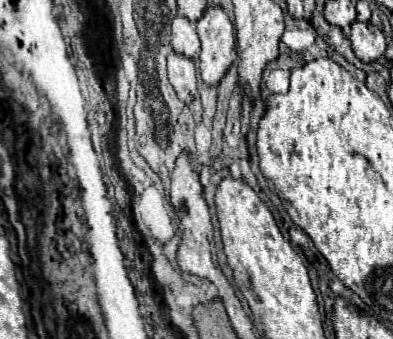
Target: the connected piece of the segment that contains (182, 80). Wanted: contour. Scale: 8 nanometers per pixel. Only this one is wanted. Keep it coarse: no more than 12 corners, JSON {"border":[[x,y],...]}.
{"border":[[171,50],[169,82],[189,104],[197,94],[193,60]]}

